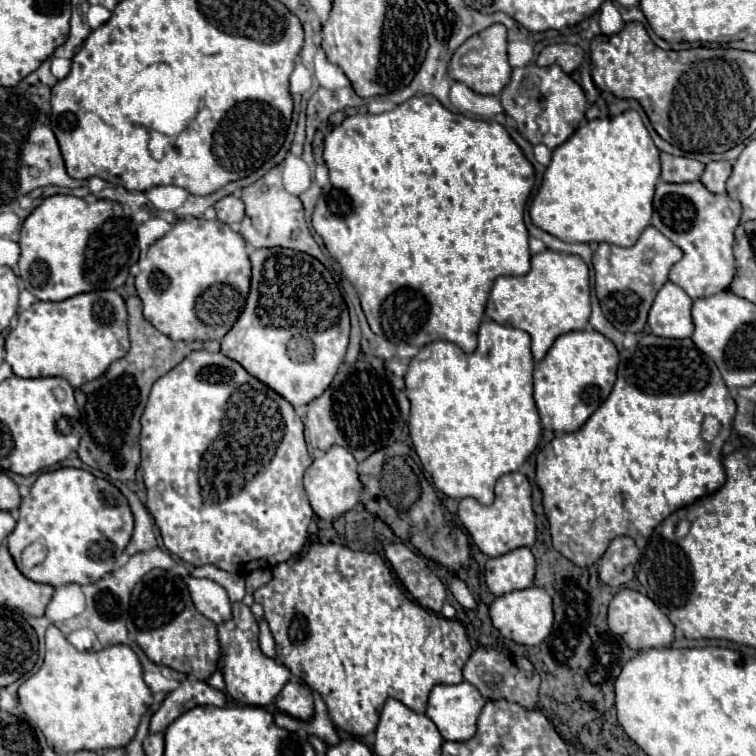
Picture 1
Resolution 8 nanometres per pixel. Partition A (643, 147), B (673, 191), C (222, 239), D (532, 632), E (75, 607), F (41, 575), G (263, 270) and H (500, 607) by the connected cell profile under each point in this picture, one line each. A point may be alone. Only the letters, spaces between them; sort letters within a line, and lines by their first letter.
A
B
C
D H
E
F
G

